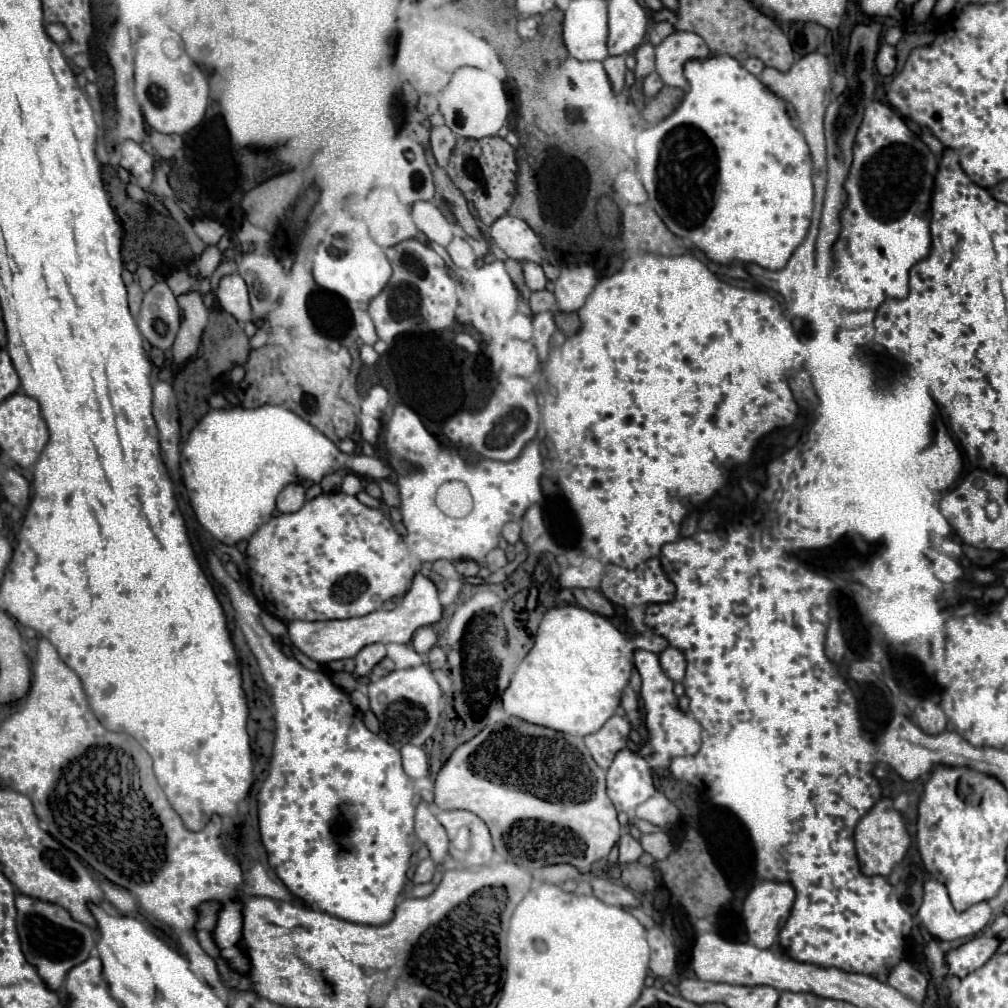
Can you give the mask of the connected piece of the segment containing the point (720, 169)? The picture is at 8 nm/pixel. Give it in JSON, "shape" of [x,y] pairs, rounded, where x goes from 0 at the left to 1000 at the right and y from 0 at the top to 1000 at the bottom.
{"shape":[[[703,54],[701,58],[686,58],[678,65],[678,75],[684,83],[684,89],[680,91],[676,103],[656,121],[650,125],[640,127],[632,137],[632,169],[636,175],[636,181],[644,194],[644,204],[654,212],[654,216],[660,220],[660,224],[674,236],[686,238],[705,260],[723,264],[727,260],[735,262],[751,262],[761,268],[775,268],[787,248],[797,240],[803,228],[803,218],[807,212],[807,161],[803,153],[803,145],[797,137],[797,133],[785,123],[785,117],[781,113],[781,103],[777,97],[773,97],[769,91],[763,89],[761,83],[753,79],[753,75],[745,73],[731,58],[721,54]]]}

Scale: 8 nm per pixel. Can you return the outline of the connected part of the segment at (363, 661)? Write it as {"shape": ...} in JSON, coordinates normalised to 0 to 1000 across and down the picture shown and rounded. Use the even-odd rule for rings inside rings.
{"shape":[[[368,639],[368,641],[362,641],[354,651],[352,651],[352,671],[358,673],[358,671],[366,671],[370,661],[376,659],[380,653],[382,653],[382,647],[384,643],[380,639]]]}

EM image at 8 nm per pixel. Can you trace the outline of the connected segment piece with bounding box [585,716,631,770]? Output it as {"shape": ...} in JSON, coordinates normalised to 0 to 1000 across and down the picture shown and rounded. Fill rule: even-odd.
{"shape":[[[606,710],[596,724],[592,724],[590,728],[580,730],[580,740],[584,742],[588,754],[602,764],[610,746],[620,742],[622,730],[624,730],[624,716],[616,710]]]}

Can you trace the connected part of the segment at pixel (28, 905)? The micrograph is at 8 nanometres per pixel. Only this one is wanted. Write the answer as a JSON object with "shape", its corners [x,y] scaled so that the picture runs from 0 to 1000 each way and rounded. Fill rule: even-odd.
{"shape":[[[17,887],[15,899],[17,899],[17,927],[21,933],[21,942],[27,954],[37,960],[37,966],[47,976],[47,980],[57,984],[66,964],[72,958],[84,954],[92,946],[94,925],[88,919],[72,913],[68,905],[57,897],[49,897],[37,891]]]}

